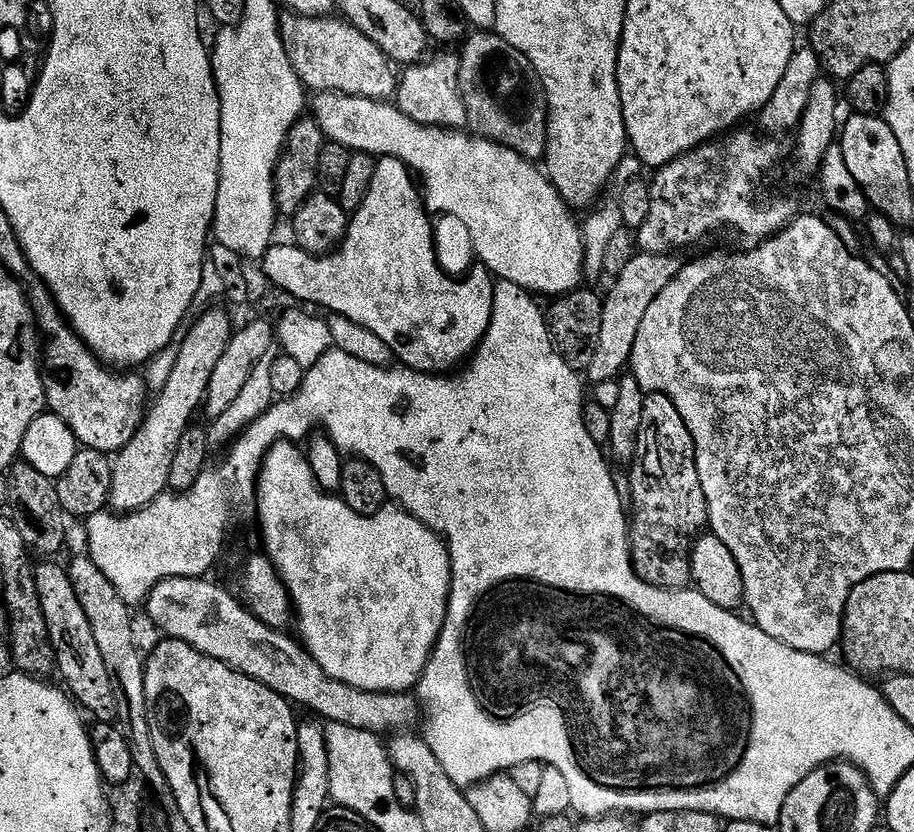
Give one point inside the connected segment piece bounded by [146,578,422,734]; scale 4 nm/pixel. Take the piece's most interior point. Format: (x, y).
(193, 610)

